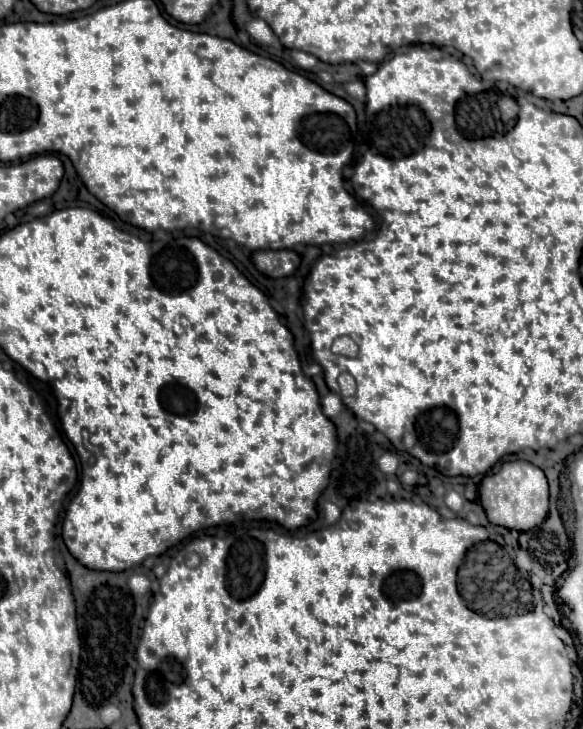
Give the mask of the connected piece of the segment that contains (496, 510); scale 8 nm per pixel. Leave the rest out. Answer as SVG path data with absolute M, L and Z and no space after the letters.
M508 461L508 463L502 463L502 467L496 475L492 475L492 477L488 475L482 479L482 483L478 487L478 501L482 503L490 523L524 533L524 531L530 531L532 527L540 525L546 519L548 481L538 467L534 467L526 461Z

